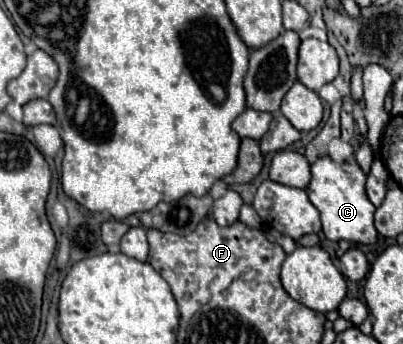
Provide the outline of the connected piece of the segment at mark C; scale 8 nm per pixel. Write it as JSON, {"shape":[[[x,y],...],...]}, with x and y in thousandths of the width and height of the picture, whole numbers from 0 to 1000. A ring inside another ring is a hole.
{"shape":[[[816,453],[787,459],[782,477],[772,477],[772,529],[762,541],[762,570],[772,593],[792,610],[797,645],[801,645],[801,680],[816,698],[866,698],[886,709],[931,709],[935,698],[935,669],[926,657],[926,616],[931,599],[916,587],[906,564],[906,506],[881,471],[831,471]]]}

